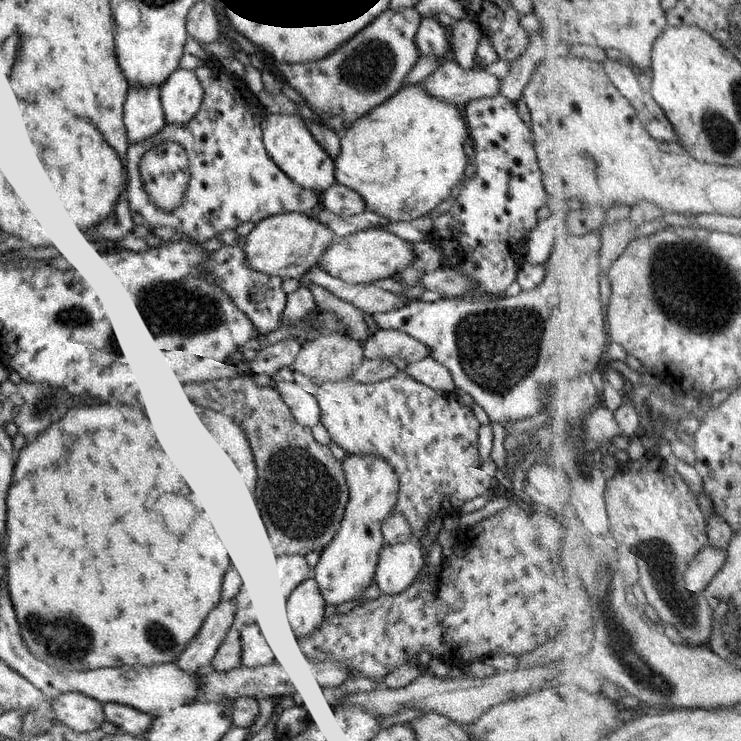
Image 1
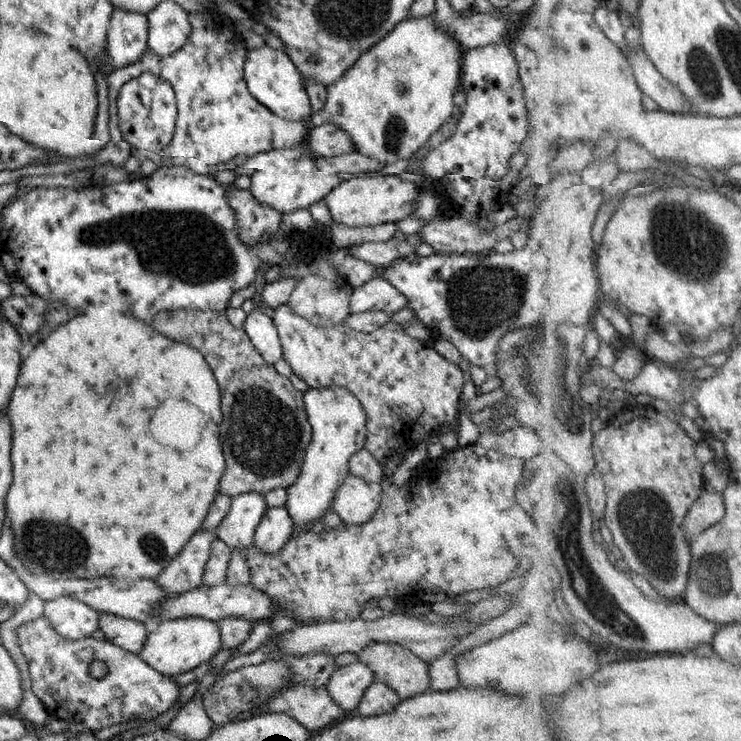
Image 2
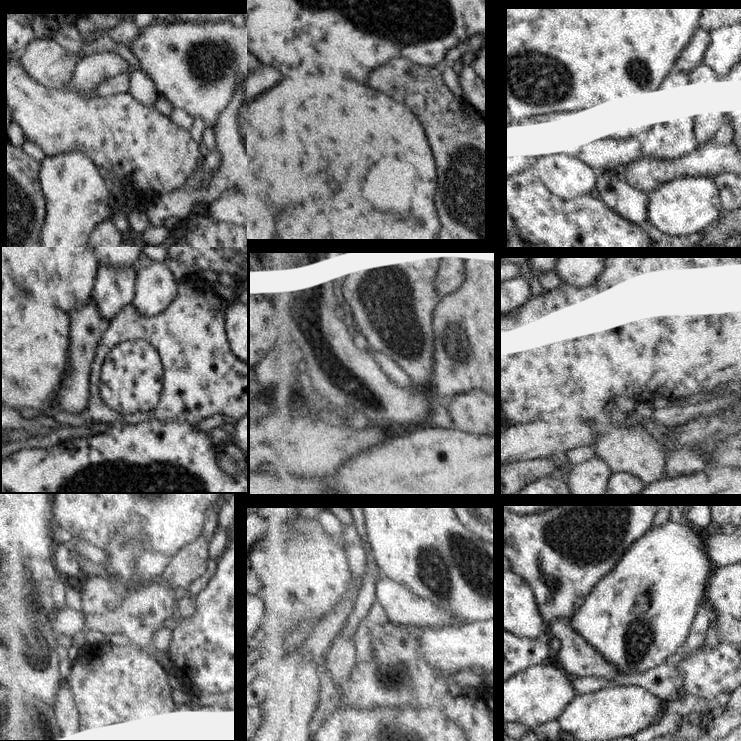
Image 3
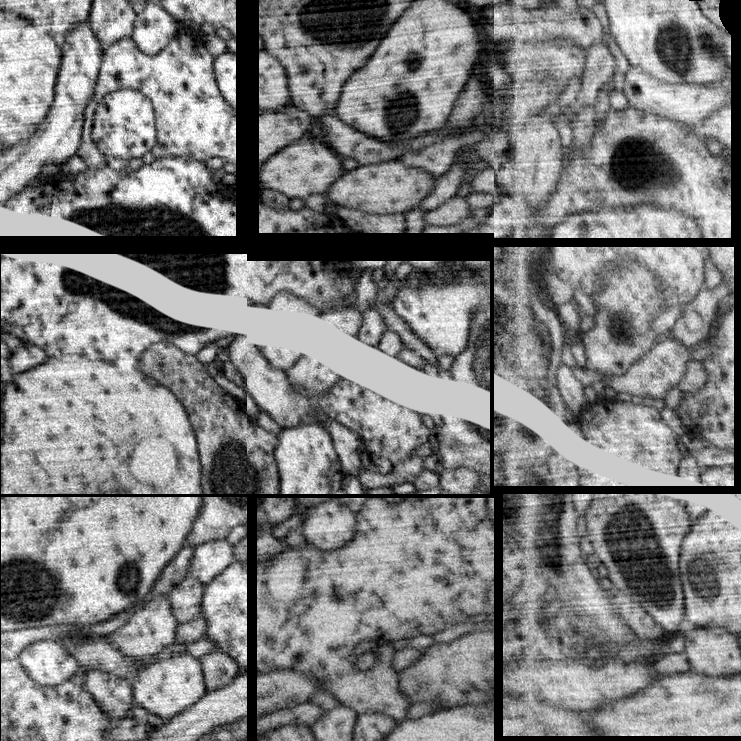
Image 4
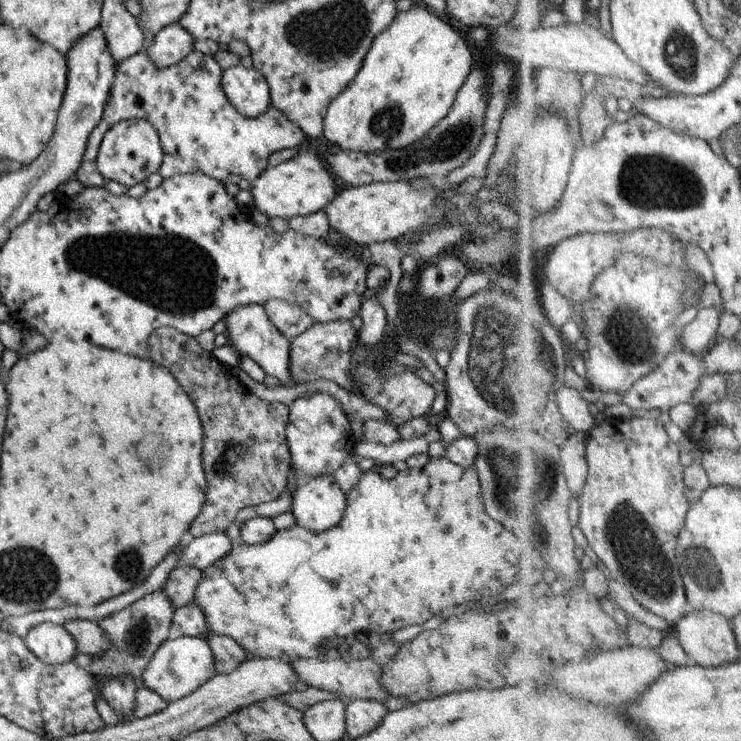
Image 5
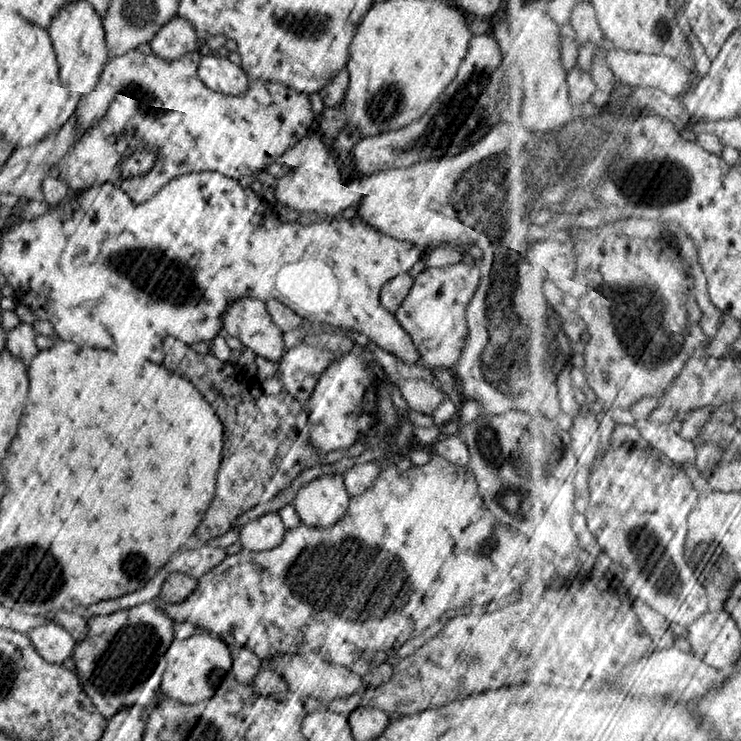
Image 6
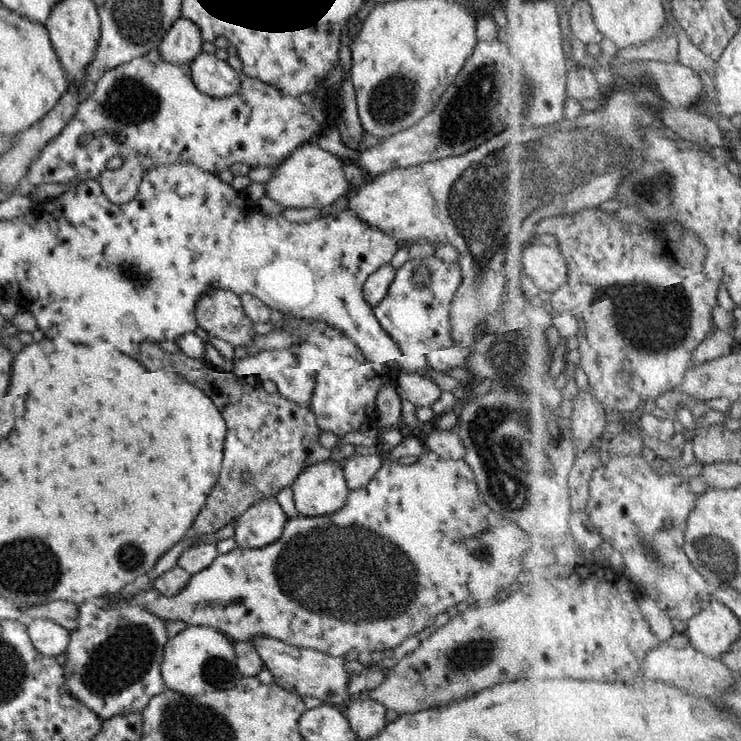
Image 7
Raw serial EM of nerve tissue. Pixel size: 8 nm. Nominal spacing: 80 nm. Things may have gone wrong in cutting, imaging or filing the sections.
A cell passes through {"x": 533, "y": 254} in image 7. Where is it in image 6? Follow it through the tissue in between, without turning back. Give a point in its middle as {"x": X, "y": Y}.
{"x": 555, "y": 265}

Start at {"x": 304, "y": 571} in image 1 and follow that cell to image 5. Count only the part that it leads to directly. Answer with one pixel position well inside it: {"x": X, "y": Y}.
{"x": 203, "y": 551}

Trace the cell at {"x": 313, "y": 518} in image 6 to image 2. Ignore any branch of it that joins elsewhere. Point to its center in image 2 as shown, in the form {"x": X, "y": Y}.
{"x": 354, "y": 502}

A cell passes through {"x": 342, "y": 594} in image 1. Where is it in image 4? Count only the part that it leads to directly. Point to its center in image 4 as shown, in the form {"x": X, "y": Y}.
{"x": 308, "y": 469}

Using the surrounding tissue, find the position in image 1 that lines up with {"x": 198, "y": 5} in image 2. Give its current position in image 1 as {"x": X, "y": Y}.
{"x": 216, "y": 68}

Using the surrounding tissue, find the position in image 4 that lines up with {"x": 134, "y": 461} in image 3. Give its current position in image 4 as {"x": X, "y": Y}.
{"x": 129, "y": 207}

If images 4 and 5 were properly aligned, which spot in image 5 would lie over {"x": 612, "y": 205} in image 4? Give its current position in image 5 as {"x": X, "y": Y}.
{"x": 621, "y": 219}

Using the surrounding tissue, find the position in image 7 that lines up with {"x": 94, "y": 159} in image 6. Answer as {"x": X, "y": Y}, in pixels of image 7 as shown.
{"x": 73, "y": 158}

